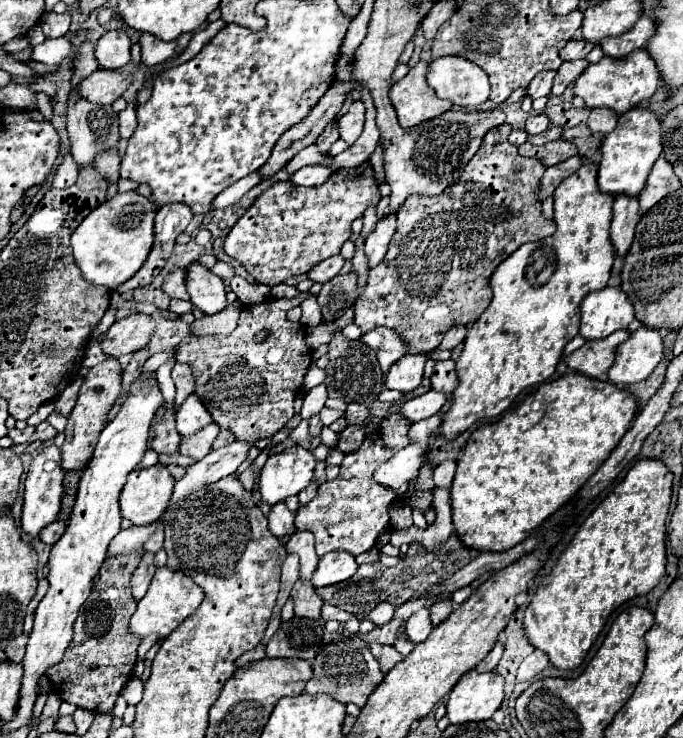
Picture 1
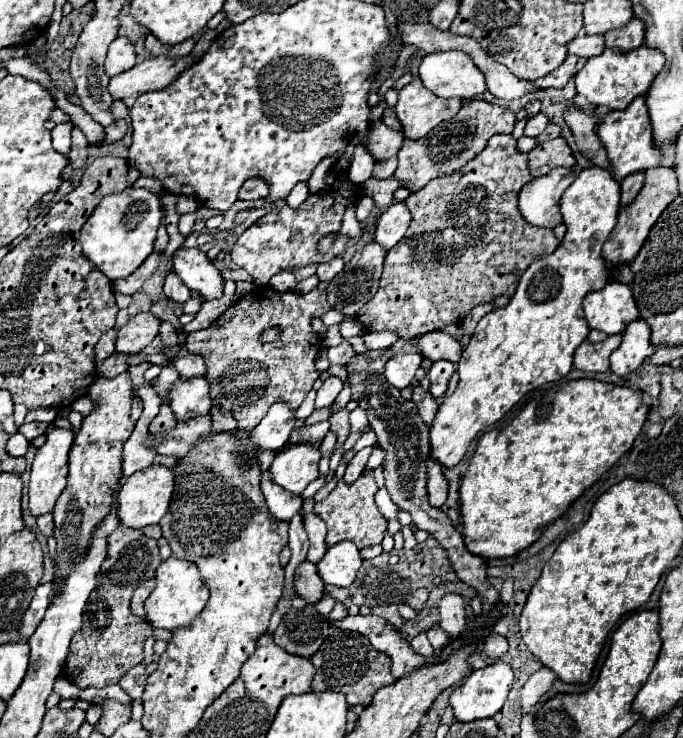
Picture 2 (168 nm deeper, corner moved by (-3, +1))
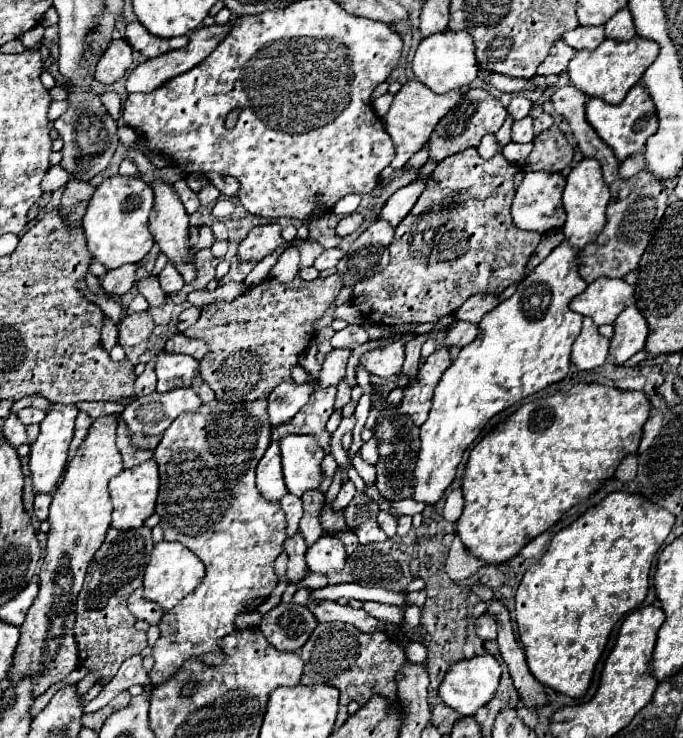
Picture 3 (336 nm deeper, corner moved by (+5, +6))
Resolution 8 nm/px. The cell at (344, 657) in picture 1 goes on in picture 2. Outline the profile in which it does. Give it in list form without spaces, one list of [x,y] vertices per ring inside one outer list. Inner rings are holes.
[[[331,628],[331,638],[323,642],[323,646],[311,656],[311,662],[317,668],[317,674],[313,678],[313,692],[325,692],[325,690],[335,690],[343,692],[347,696],[347,704],[363,704],[369,706],[373,700],[373,694],[387,684],[393,684],[395,678],[389,670],[389,660],[387,654],[379,654],[363,634],[341,630],[341,628]]]

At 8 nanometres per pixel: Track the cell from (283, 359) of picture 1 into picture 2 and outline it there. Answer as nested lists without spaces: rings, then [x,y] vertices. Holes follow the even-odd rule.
[[[261,286],[237,300],[209,328],[187,336],[187,350],[203,356],[207,364],[205,378],[211,386],[213,404],[235,416],[239,432],[253,430],[275,402],[285,402],[293,410],[301,406],[313,382],[319,378],[319,372],[315,370],[315,356],[321,348],[321,338],[311,330],[311,318],[329,310],[331,306],[325,290],[313,288],[307,294],[297,294]],[[269,326],[279,326],[281,338],[295,340],[261,344],[259,334]]]

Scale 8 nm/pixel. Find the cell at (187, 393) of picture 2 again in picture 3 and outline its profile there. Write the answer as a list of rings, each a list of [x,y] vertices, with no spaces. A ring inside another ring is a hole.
[[[161,351],[155,357],[157,373],[157,391],[165,393],[177,387],[189,387],[191,379],[199,373],[199,361],[183,353],[165,353]]]

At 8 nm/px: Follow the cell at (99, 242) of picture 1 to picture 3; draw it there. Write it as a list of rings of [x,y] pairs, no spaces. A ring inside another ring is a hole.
[[[109,177],[105,179],[89,201],[83,231],[89,253],[107,269],[117,269],[127,263],[139,263],[155,245],[149,233],[147,219],[153,209],[153,189],[141,177]]]

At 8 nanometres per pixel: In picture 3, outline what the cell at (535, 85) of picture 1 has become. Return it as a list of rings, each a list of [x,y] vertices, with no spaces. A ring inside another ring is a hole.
[[[517,95],[517,97],[513,97],[511,103],[507,105],[507,111],[509,111],[509,115],[511,115],[515,121],[519,121],[519,119],[523,119],[523,117],[529,115],[529,111],[531,111],[531,101],[529,101],[527,97],[523,97],[523,95]]]

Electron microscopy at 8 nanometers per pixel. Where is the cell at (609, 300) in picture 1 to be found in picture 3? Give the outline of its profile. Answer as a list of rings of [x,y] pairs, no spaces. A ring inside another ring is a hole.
[[[599,277],[569,303],[569,309],[581,313],[583,317],[591,317],[595,325],[611,325],[627,307],[625,301],[631,295],[633,285],[627,285],[623,279]]]

